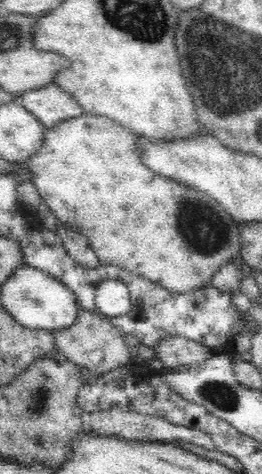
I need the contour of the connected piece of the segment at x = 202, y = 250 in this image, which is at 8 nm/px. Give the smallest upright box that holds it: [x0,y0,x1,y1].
[24,113,243,293]

